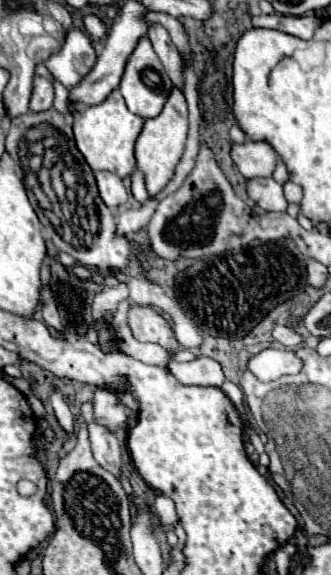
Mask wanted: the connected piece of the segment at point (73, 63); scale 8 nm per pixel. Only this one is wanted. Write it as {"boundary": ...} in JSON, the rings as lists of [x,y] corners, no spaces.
{"boundary":[[[70,28],[62,48],[46,60],[46,66],[52,72],[52,76],[66,88],[76,86],[94,64],[96,64],[94,44],[90,42],[88,34],[78,28]]]}

